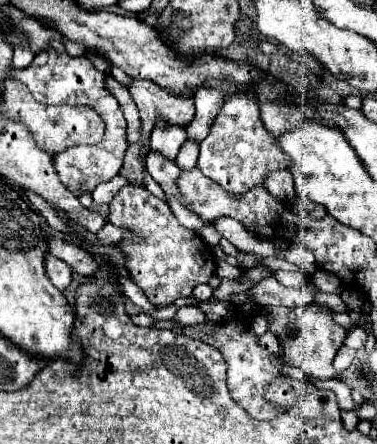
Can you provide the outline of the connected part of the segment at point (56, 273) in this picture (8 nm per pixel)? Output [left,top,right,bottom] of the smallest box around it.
[45,253,71,289]

